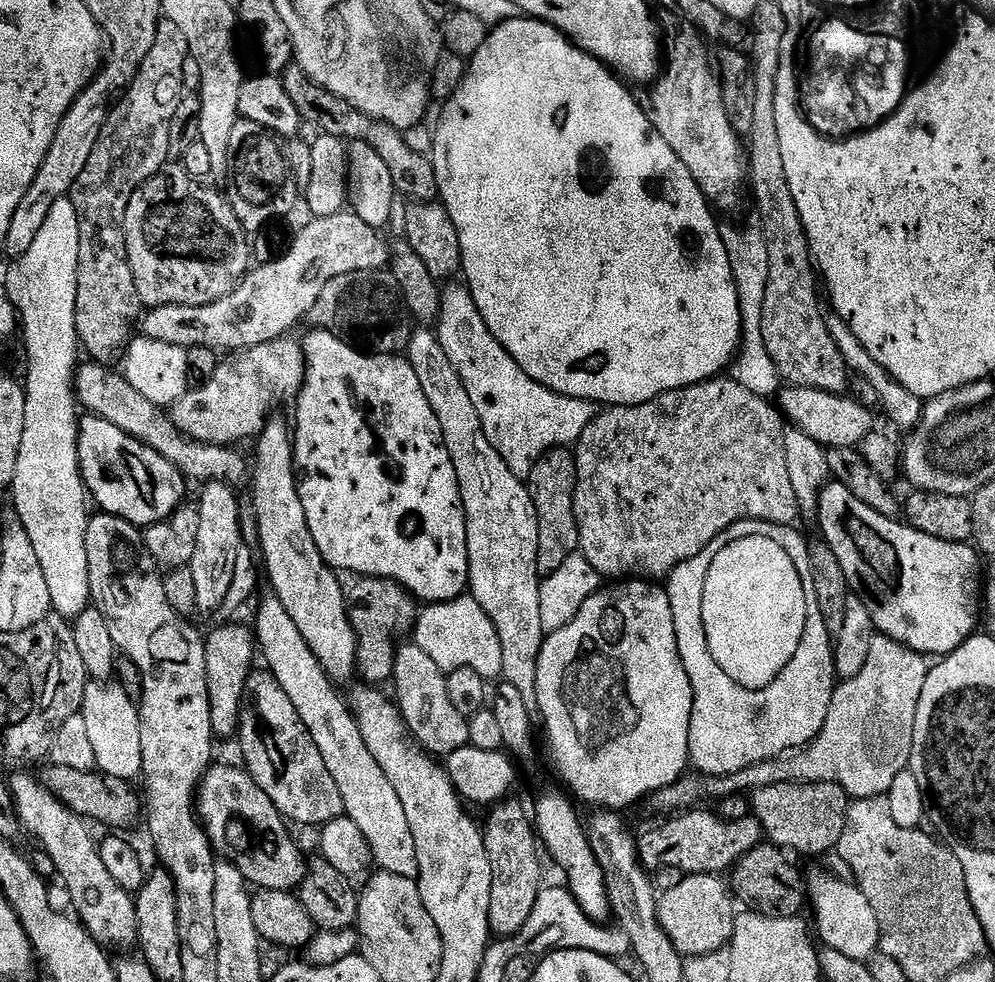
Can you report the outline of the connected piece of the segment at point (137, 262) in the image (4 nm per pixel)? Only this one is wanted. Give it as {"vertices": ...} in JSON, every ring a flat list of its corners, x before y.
{"vertices":[[172,166,160,172,154,178,150,178,130,198,130,206,126,206,126,218,124,219,124,237,126,238,126,250,130,270,134,270,134,286,138,286,140,303,145,309,151,310,162,306,206,306,210,302,218,302,218,298,226,298,240,281,248,275,250,265,253,263,253,245,250,243,249,233,245,232,238,214,234,214,231,203,223,200,212,188,207,188,207,183,201,182,197,177,185,172,183,167]]}

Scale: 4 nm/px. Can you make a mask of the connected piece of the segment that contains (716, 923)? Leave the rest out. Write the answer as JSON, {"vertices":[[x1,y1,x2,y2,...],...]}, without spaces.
{"vertices":[[685,875,684,880,674,890,659,897,656,906,658,922,666,938,670,938,672,945,685,958,717,952,731,941,737,913,732,912,734,900,730,895,729,885,720,880,723,879,719,875]]}

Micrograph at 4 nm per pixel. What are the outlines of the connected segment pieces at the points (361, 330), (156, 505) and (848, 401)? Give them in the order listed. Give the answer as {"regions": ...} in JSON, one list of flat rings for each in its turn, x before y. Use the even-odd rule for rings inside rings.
{"regions":[[[388,270,330,278,306,320,312,323,313,329,334,334,359,352,374,356,403,353,414,331,414,320,409,315,399,284]],[[85,415,80,421,78,462,87,495,101,513,117,516,143,530,169,520,185,503,186,478,162,454,128,436,114,422],[96,499,96,500,95,500]],[[781,387,778,393,778,408,787,423,802,434,814,438,814,442,829,448,856,448,874,430,873,409,862,406,851,395,823,392,809,388]]]}

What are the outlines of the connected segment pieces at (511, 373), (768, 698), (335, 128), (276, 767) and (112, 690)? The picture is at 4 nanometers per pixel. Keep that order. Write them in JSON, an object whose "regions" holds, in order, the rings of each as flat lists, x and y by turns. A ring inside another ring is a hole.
{"regions":[[[447,285,441,291,441,308,436,333,446,350,446,358,458,370,466,385,466,394,478,410,482,430,502,454,502,462,510,466,515,476,526,478,542,456,553,448,575,445,582,430,598,415,597,405,558,394,541,384,535,384,527,374,513,364,508,351,490,334,481,312,465,285]],[[739,520,736,524,731,524,725,532,718,534,718,538,714,538,701,554,680,564,666,578,671,613,681,626,676,633,678,650,686,674,690,674,694,690,688,758,691,767,705,776,738,774,738,770,746,770,758,762,791,754,797,748,807,748,822,730,826,714,830,710,832,695,836,693,838,677,834,644,824,623,816,618,809,618,806,631,802,634,800,651,806,656,808,652,808,660,793,660,792,665,782,674,778,674,778,678,774,678,774,682,770,682,770,686,765,688,738,686,734,678,730,678,730,674,726,674,726,670,722,670,710,654,706,630,700,626,702,595,713,557,729,540,739,541,754,534,768,538,768,532,772,532,772,528,764,528,764,522,761,520]],[[292,66,283,73,284,89,286,94,290,94,290,102,298,106,298,114,305,125,313,124,325,136,333,136,345,142,364,142,375,151,386,162,387,169,393,179,397,193,408,202,432,202,440,195,438,178,432,165,431,159,422,154,414,154,404,141,404,132,399,128,394,128,382,122,362,114,350,102,330,94,322,86,318,86,307,76,302,69]],[[267,670,253,671,248,677,247,695,256,703,256,712,264,724,248,736,244,744,243,767,256,782,262,786,266,798,274,802,285,821,296,824,316,824,323,826,331,820,344,815,342,794,338,794,338,785,330,770,326,770,326,761,314,746,314,738,306,730,301,715,297,712,282,686],[275,784,280,784,272,789]],[[92,682,84,695,82,715,86,718,97,769,106,776,135,781,135,776,137,779,142,773,142,730,137,701,131,700,118,682]]]}

